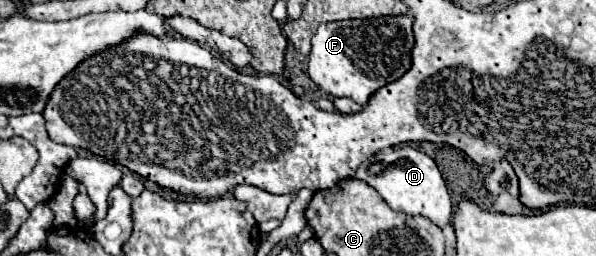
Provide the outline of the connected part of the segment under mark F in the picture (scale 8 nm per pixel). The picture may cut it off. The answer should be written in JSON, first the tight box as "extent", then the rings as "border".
{"extent":[311,16,413,106],"border":[[[381,16],[367,20],[341,20],[321,24],[311,38],[311,80],[335,98],[347,96],[357,104],[365,106],[369,96],[377,88],[397,80],[409,70],[413,48],[411,24],[413,16]]]}

